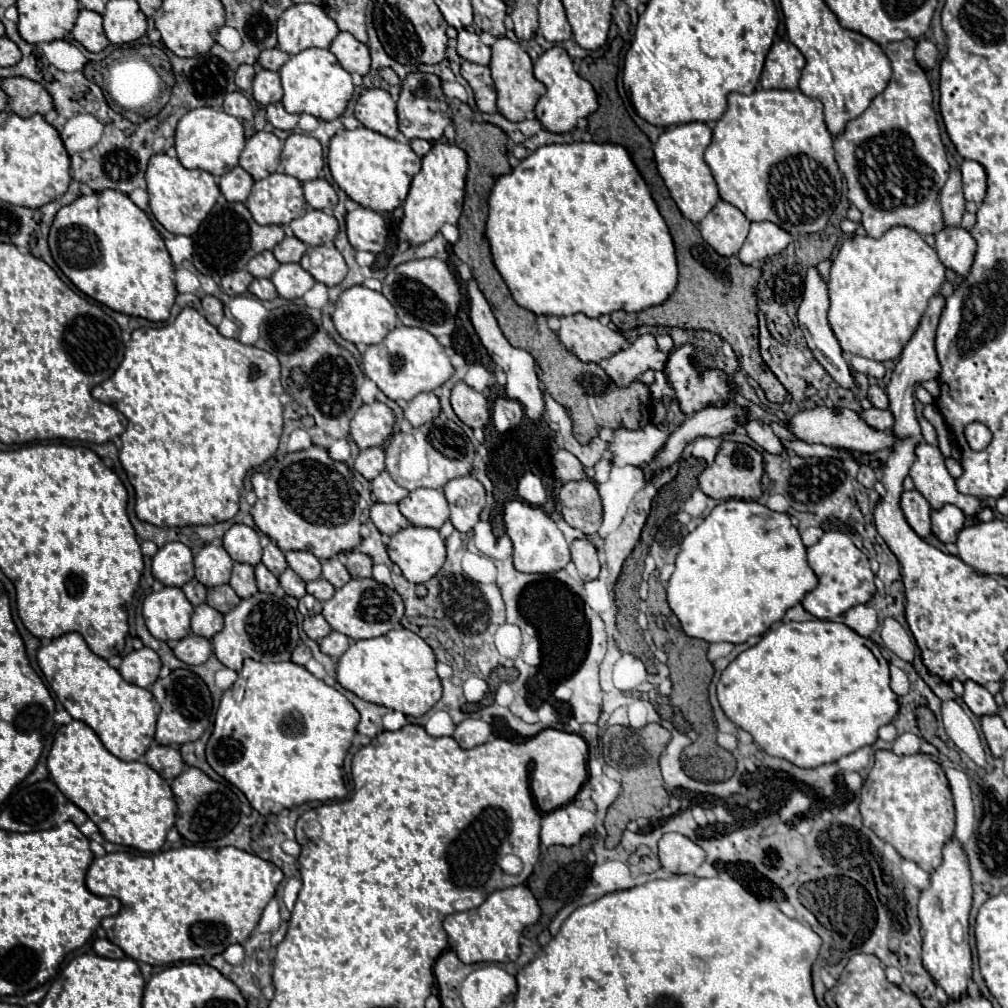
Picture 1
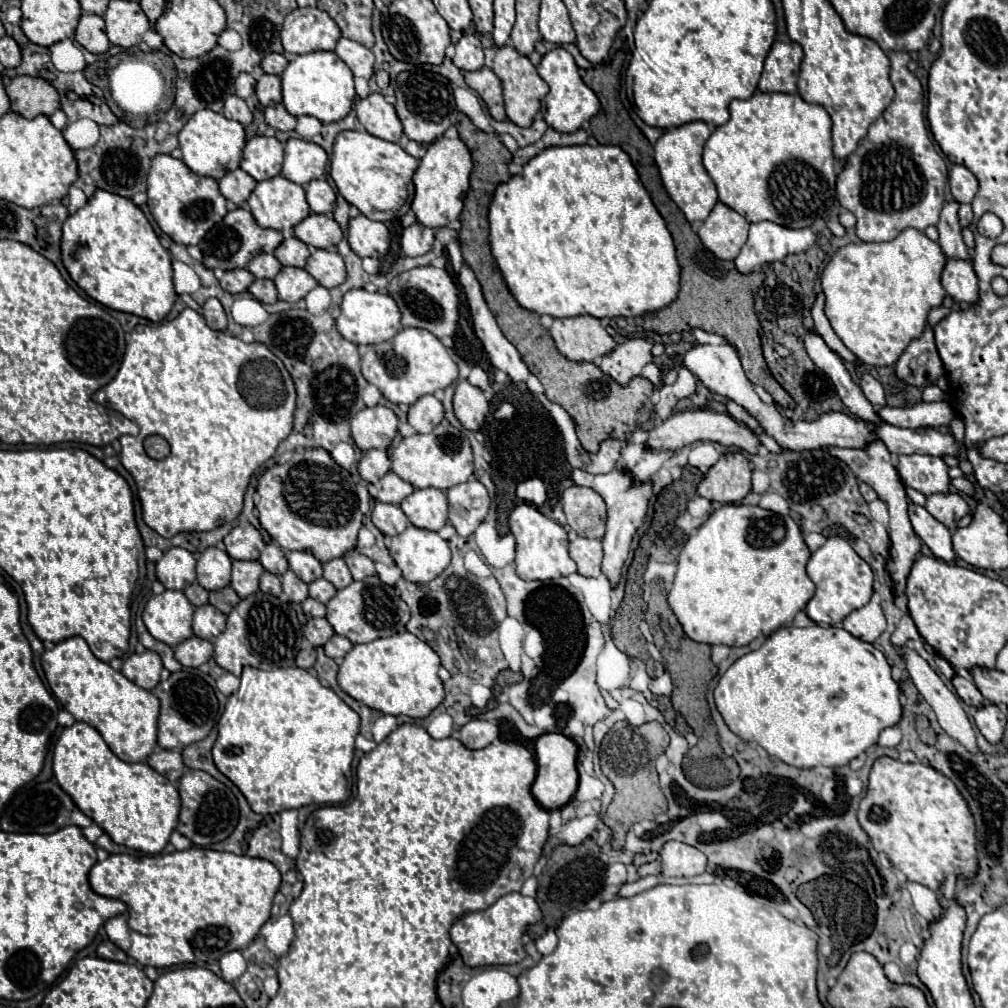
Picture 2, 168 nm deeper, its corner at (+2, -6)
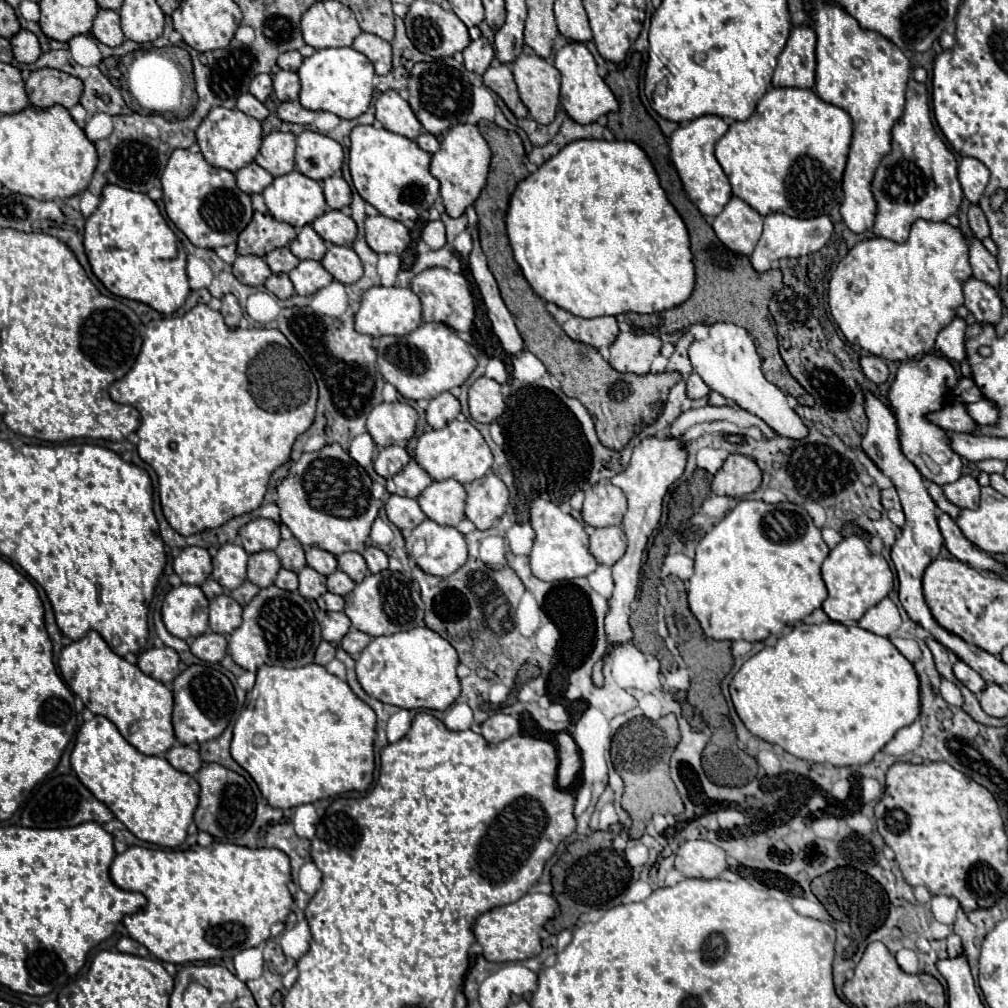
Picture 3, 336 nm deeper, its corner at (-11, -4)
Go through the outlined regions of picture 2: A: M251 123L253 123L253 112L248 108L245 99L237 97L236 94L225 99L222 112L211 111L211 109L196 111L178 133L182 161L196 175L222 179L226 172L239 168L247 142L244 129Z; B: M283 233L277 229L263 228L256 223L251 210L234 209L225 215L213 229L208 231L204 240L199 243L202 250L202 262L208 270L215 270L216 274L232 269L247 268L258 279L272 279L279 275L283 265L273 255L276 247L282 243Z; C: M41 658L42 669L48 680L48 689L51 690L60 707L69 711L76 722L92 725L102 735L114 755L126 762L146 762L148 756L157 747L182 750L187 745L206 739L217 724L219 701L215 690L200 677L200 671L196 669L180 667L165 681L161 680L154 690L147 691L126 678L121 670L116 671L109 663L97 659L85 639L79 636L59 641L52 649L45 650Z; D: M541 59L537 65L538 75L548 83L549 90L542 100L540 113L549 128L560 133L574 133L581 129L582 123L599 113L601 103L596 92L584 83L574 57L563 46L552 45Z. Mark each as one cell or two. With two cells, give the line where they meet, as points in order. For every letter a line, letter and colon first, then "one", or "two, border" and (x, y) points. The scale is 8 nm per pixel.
A: two, border (220, 112), (227, 118), (237, 120), (244, 126)
B: two, border (272, 253), (260, 252), (246, 265), (247, 267)
C: two, border (153, 690), (153, 694), (159, 701), (156, 723), (156, 743), (158, 746)
D: one

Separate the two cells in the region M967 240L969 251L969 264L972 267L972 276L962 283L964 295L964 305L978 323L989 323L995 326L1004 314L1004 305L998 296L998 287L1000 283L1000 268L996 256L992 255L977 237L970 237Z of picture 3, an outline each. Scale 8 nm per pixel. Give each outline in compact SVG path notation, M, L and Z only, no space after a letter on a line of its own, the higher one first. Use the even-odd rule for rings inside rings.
M977 237L967 240L969 264L972 267L972 276L989 283L993 288L1000 283L1000 268L996 256L992 255Z
M969 277L962 283L964 305L978 323L989 323L995 326L1004 314L1004 305L998 296L998 290L989 283Z

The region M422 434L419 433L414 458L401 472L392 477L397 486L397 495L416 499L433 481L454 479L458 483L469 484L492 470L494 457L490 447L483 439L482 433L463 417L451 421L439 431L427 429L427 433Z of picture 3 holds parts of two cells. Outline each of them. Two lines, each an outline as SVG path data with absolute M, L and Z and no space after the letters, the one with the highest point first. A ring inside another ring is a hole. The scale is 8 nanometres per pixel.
M463 417L451 421L439 431L427 429L427 433L422 432L422 434L419 433L412 461L417 462L433 481L454 479L458 483L469 484L471 481L481 479L485 473L492 470L494 457L490 447L483 439L482 433Z
M411 460L401 472L392 477L395 482L396 494L401 497L416 499L424 493L424 489L429 486L433 479L425 472L417 462Z

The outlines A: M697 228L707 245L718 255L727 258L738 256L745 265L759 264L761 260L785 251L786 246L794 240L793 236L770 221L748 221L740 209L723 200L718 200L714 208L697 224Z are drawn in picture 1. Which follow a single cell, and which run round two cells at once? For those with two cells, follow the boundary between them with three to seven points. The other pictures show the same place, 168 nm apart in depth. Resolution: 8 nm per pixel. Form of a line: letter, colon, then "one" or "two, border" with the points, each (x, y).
A: two, border (751, 222), (737, 253), (738, 255)

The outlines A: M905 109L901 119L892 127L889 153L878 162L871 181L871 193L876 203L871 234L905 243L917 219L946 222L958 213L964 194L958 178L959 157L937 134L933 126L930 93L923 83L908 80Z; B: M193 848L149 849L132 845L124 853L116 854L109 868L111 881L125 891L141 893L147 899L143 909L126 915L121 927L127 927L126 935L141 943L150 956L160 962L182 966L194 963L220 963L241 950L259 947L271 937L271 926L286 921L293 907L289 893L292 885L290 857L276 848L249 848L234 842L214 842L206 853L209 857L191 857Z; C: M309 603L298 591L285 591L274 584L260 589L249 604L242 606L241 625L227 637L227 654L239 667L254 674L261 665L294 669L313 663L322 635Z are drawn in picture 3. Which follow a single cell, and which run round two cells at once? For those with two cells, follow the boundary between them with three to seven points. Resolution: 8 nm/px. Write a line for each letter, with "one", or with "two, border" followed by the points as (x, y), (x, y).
A: one
B: one
C: one

